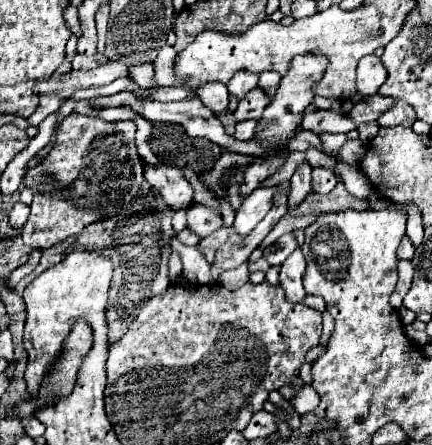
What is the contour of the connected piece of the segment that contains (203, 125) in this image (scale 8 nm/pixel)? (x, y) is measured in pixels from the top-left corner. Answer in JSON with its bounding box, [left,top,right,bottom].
[90,91,266,155]

